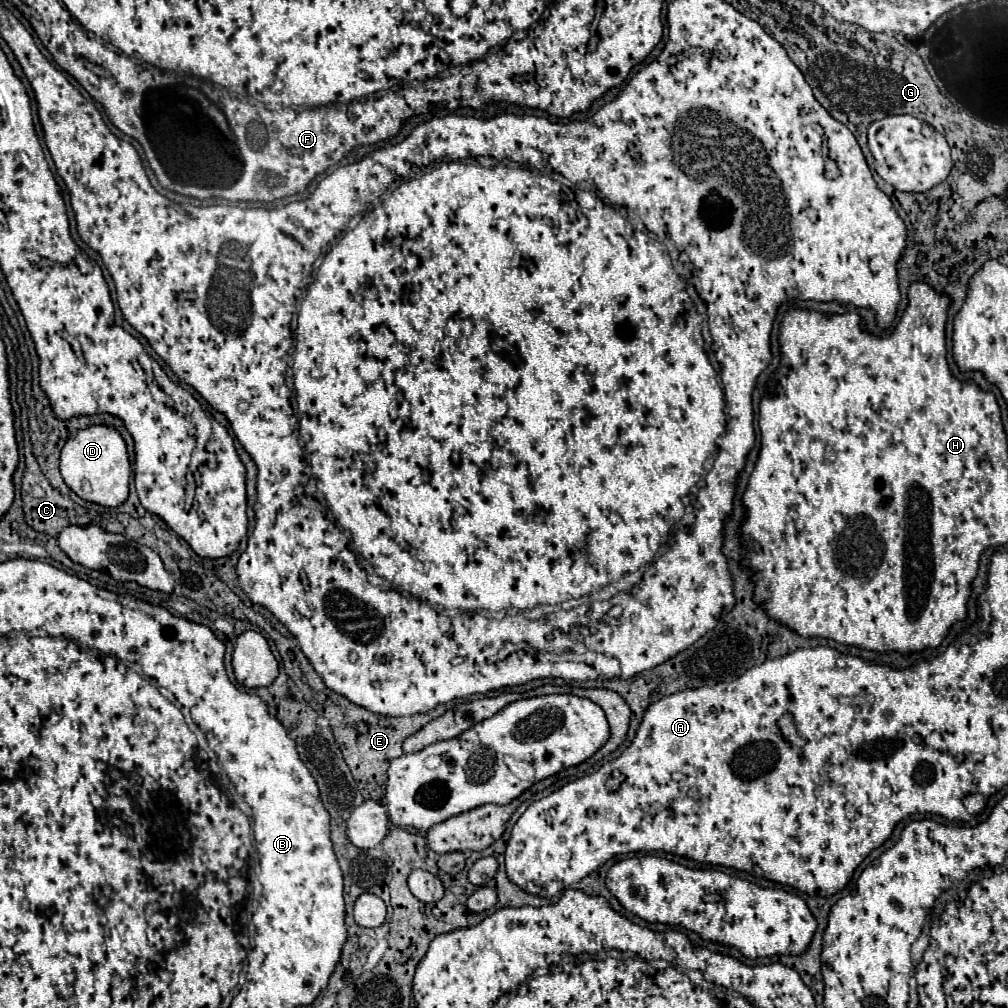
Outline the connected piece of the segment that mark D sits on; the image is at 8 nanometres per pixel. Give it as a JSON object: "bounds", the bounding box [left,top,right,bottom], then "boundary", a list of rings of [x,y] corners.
{"bounds":[60,426,130,508],"boundary":[[[90,426],[88,430],[80,430],[70,440],[64,444],[62,454],[60,454],[60,472],[66,482],[66,486],[78,494],[86,502],[94,502],[106,508],[114,508],[126,502],[128,498],[128,482],[130,482],[130,462],[128,462],[128,452],[122,436],[110,428],[110,426]]]}

